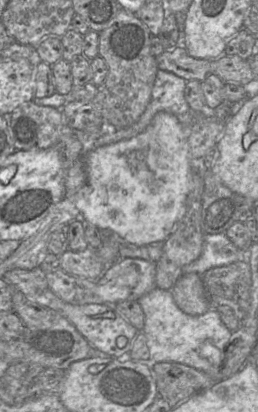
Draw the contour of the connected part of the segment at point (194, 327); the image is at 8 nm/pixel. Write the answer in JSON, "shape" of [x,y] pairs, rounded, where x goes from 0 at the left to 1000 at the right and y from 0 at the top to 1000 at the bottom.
{"shape":[[[609,697],[543,723],[539,735],[562,765],[562,786],[550,806],[570,823],[581,883],[682,879],[787,900],[822,915],[853,910],[857,888],[822,883],[806,871],[775,862],[775,840],[791,830],[814,830],[864,857],[868,876],[868,857],[907,808],[864,784],[837,750],[822,745],[795,762],[767,767],[729,765],[686,743],[663,706]]]}

